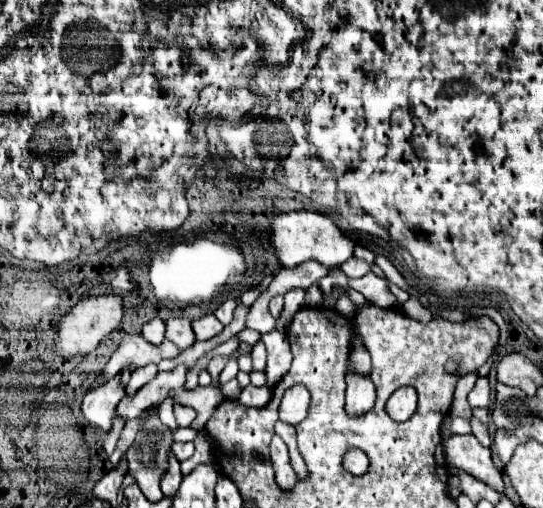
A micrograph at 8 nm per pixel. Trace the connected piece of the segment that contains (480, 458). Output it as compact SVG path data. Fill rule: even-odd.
M453 435L443 441L445 459L449 467L463 469L479 481L485 481L497 491L503 491L499 469L491 461L491 449L483 447L473 435Z

